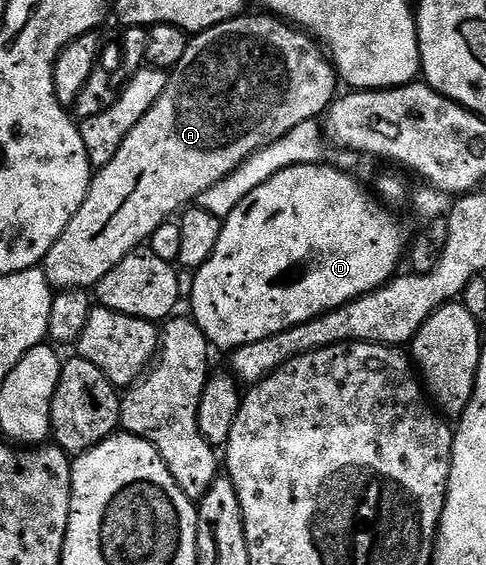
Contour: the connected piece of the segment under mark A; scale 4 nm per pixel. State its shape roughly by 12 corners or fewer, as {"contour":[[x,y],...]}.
{"contour":[[276,17],[189,38],[45,257],[95,288],[338,72]]}

